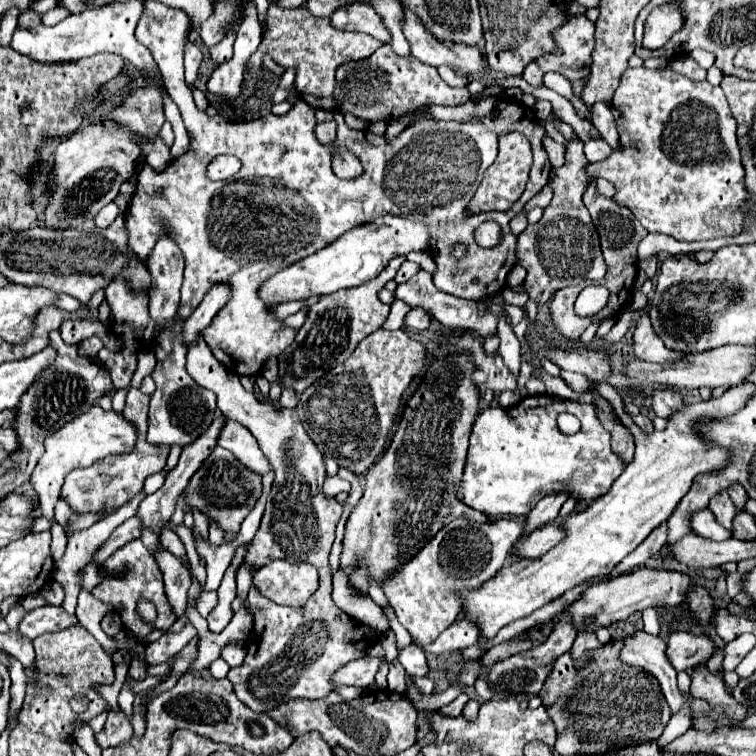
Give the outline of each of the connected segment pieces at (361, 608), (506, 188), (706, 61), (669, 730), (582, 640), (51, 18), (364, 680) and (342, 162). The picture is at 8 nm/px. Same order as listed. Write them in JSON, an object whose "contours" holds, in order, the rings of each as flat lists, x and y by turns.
{"contours":[[[337,570,332,578,332,599,336,606,378,634,389,630,389,622,382,609,367,595,357,592,349,584,347,575]],[[511,132,503,134,499,140,499,156,497,160,489,166,489,170,483,176,481,186,477,188,471,210,473,212,487,212,487,210,499,210,505,212,513,206,513,202,523,194,527,178,529,178,529,168,533,164,533,154,531,154,531,144,521,132]],[[695,49,689,56,704,69,709,69,715,62,714,54,703,49]],[[685,708,683,712,677,712,671,716,665,732,657,738,657,744,661,744,661,748,663,748,669,742,673,742,675,738,679,738,683,732,687,732,689,728,691,728,691,718,689,718,689,710]],[[579,632,579,634,577,634,577,640,575,640,573,648,571,648,575,664,577,664,577,666,583,666,585,660,587,660,585,652,591,650,591,648,599,648,599,646,601,646,601,644,599,644,595,632]],[[61,5,43,14,42,23,46,26,53,26,68,16,70,16,69,11,63,5]],[[363,656,359,660,353,660,333,676,333,682,335,682,335,686,347,684,347,686,367,688,369,684,373,684,375,674,379,672,379,666,383,660,385,658,381,658,381,656,377,656,377,658]],[[341,148,341,150,335,150,335,156,333,156,333,172,339,178,357,178,357,176,361,176,363,168,351,152]]]}

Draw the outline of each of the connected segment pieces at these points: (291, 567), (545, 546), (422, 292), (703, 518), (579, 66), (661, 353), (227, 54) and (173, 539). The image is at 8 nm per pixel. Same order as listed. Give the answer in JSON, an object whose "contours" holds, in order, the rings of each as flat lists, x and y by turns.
{"contours":[[[269,562,255,574,253,582,263,596,269,596,277,604,301,606,317,590,317,570,311,564,289,564,289,562]],[[553,522,553,524,537,528,523,542,519,542,517,552,521,558,537,558,549,552,549,548,555,548,557,540,561,540,561,524]],[[421,270,419,274,415,274,413,278,409,278,407,282,399,284,395,290,395,298,403,300,405,304,409,304,411,308,425,308,427,312,431,312,433,318,437,318,443,326,447,328,465,328,465,330,477,330,483,338,497,334,497,316,491,314,491,310,485,312,485,316,477,316,477,302,473,300,461,300,457,296,449,296,447,292,441,292,435,288,431,274]],[[707,508,693,514,691,526,693,526,693,532,695,532,695,534,705,536,707,540,717,540,717,542,721,542,721,540,727,540,727,538,731,536,731,534,715,520,713,512,709,512]],[[571,16,567,18,559,28,553,30,553,42,555,46,563,52,561,56,555,54,545,54,539,56,537,60,533,60,523,71,523,78,535,86,541,88,543,86,543,76,547,72,559,72,563,74,567,80,575,82,575,80,583,80,589,76,589,64,593,62,593,48,595,48,595,24,591,20,587,20,587,16]],[[641,316,637,320,635,332,633,332,633,346,635,346,635,356,639,360,645,360,645,362,665,364,665,362,673,362,673,360,685,358,683,352,669,350,663,344,663,340,655,334,655,330,653,330,653,326,651,326,647,316]],[[230,31,225,38,209,49,212,60,218,65,228,62,232,58,233,44,236,39,236,32]],[[161,528,161,530,159,530,159,540,161,540,161,544,163,544,165,548,169,548,177,558,181,558,181,560,189,566,189,560,187,560,187,554,185,554,185,548,183,548,179,536,177,536,173,530,169,530,169,528]]]}

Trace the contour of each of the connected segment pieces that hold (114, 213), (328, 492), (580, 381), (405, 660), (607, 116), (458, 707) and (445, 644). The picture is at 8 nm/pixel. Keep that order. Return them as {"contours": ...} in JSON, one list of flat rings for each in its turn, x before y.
{"contours":[[[112,201,104,206,95,217,95,224,99,228,107,228,121,214,121,211]],[[333,476,333,478,325,478,323,482,323,492,325,496,335,496,337,492,341,492,339,488,351,488,347,480,341,480,339,476]],[[561,370,561,378,563,378,565,382,569,382,573,390,579,390,579,392,581,392,581,390,587,390,587,386,589,386,589,380,585,380,585,376,575,374,575,372,565,372,565,370]],[[417,644,403,648,399,652,399,662,405,668,405,672,411,676,425,676,429,672,427,662,425,662,425,652]],[[601,102,595,104,591,110,591,122,595,124,595,128,601,132,601,138,605,138,607,144,611,144,611,148,617,148,617,128,615,128,615,120,611,114,611,104,609,102]],[[461,694,461,696,458,696,455,700,449,702,445,708,441,708,439,712,445,714,445,716,459,716,462,714,463,706,465,706,467,700,469,700,469,696,467,696,467,694]],[[463,620,463,622,455,622,451,624,433,644,425,646,425,652,431,654,443,654,443,652,453,652,453,650,461,650,465,646,475,644,479,638,479,630,475,626,475,622]]]}

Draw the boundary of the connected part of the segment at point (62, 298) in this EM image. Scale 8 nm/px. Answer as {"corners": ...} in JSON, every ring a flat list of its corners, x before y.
{"corners":[[59,294,58,296,59,298,57,299,57,302,55,302,55,306,58,308,67,310,68,312,74,312,81,306,81,303,72,296,67,294]]}

